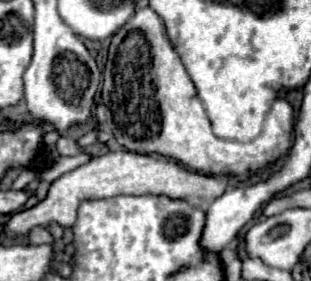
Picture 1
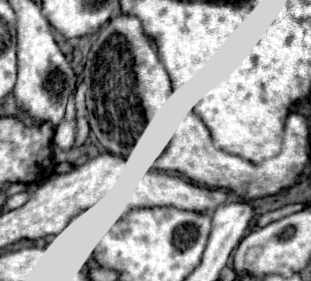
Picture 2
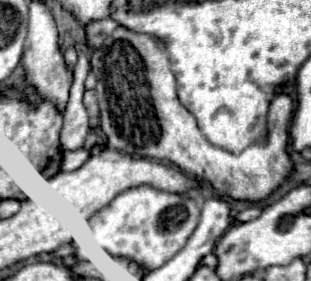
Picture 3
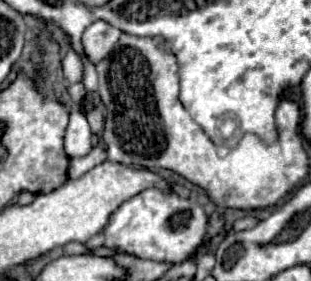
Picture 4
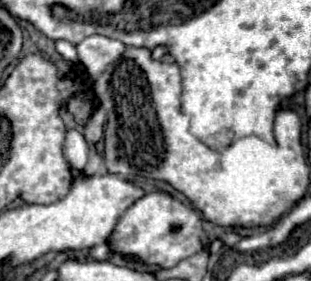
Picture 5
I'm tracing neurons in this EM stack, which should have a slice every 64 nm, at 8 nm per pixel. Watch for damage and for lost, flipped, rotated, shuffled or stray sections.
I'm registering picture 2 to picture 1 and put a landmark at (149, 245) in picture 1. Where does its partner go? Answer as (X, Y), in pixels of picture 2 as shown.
(163, 263)

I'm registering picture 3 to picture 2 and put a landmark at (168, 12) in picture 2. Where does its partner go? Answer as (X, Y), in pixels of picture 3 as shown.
(177, 14)

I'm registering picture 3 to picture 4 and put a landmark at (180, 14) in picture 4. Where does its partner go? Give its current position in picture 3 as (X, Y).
(177, 8)

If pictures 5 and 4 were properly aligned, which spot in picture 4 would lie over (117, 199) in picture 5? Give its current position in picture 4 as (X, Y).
(121, 189)

